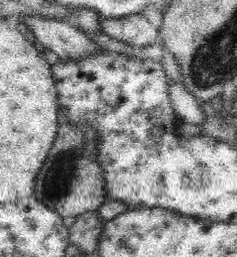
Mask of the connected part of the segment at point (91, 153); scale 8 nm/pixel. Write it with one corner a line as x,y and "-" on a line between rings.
60,103
58,118
58,135
48,153
48,159
35,181
34,194
40,202
59,212
67,220
72,221
78,214
85,211
96,212
108,200
106,186
106,170
100,160
102,138
98,128
92,124
78,126
70,119
70,110

